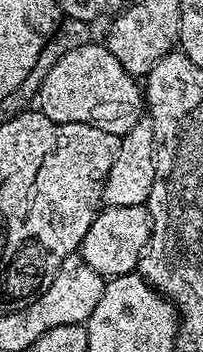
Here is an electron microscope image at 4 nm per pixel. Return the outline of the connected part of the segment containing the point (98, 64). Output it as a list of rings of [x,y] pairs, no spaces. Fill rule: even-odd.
[[[104,43],[81,44],[65,52],[49,68],[41,84],[39,111],[55,122],[90,124],[116,136],[125,136],[143,119],[147,105],[140,83],[111,54]]]

